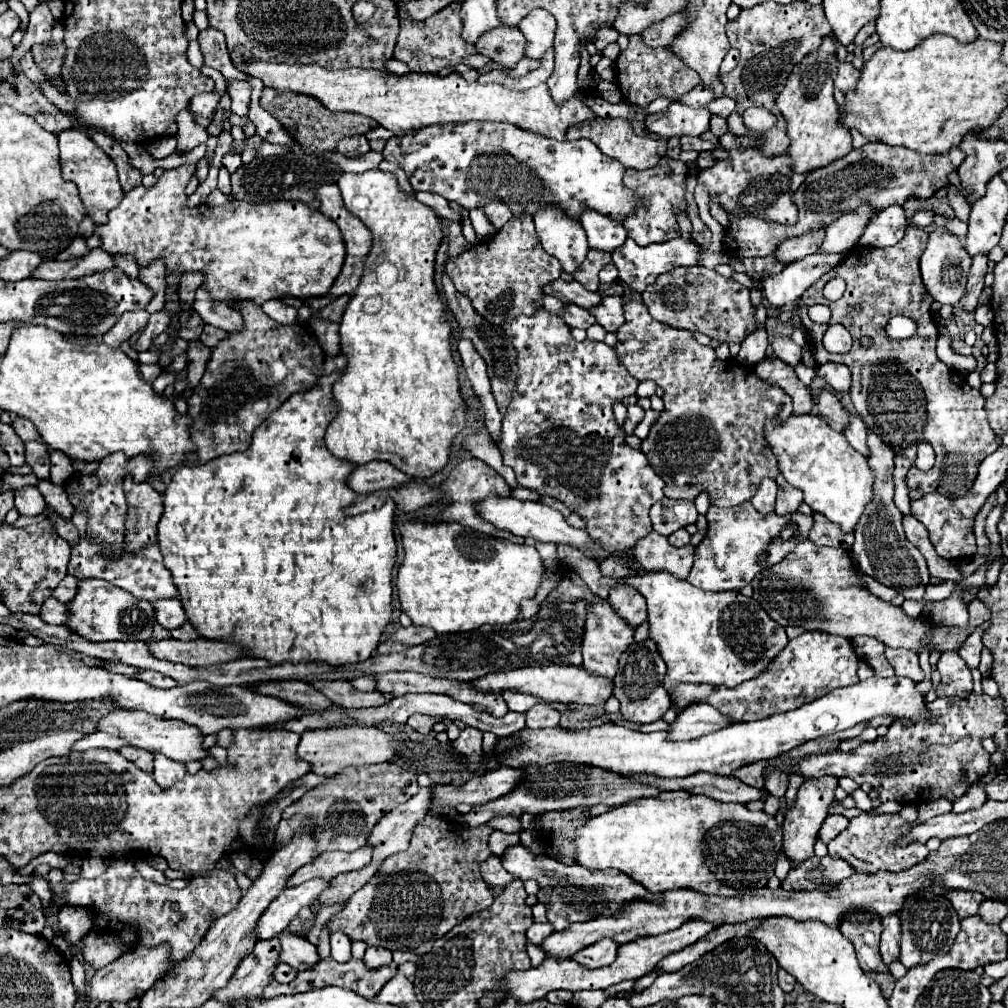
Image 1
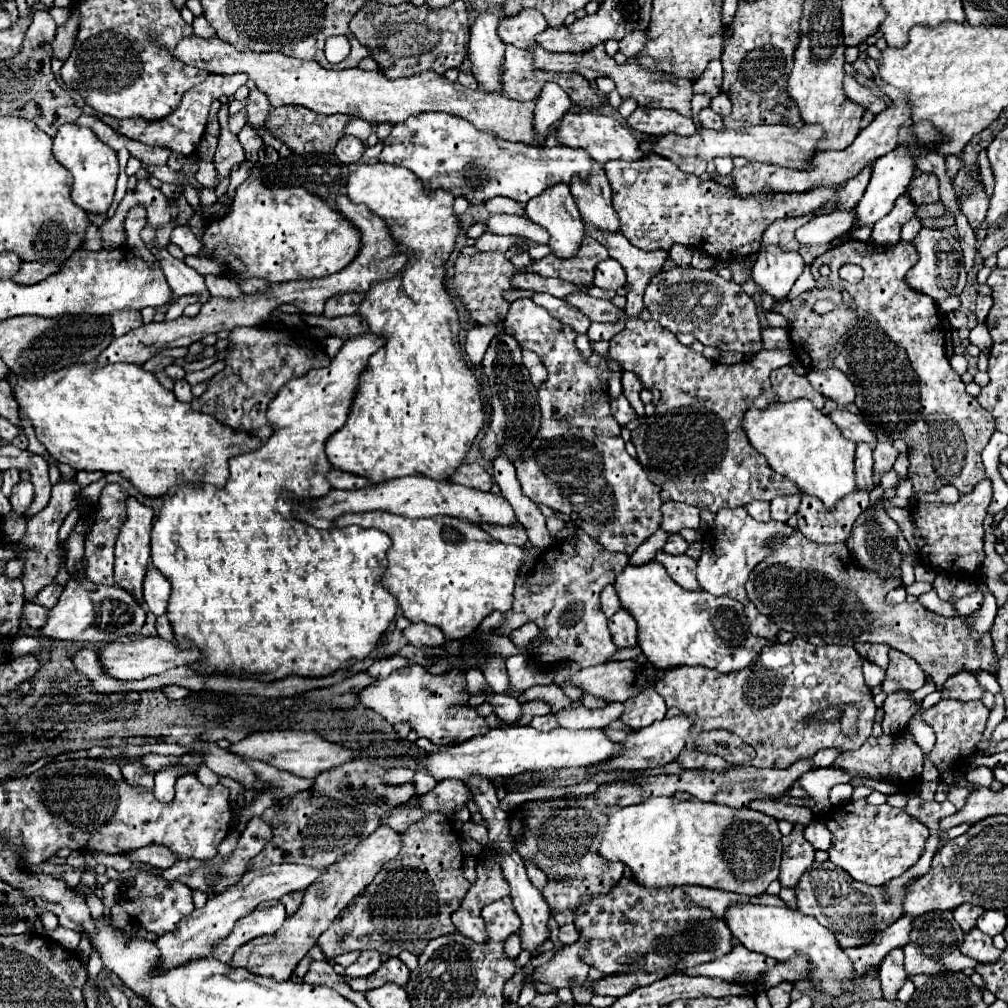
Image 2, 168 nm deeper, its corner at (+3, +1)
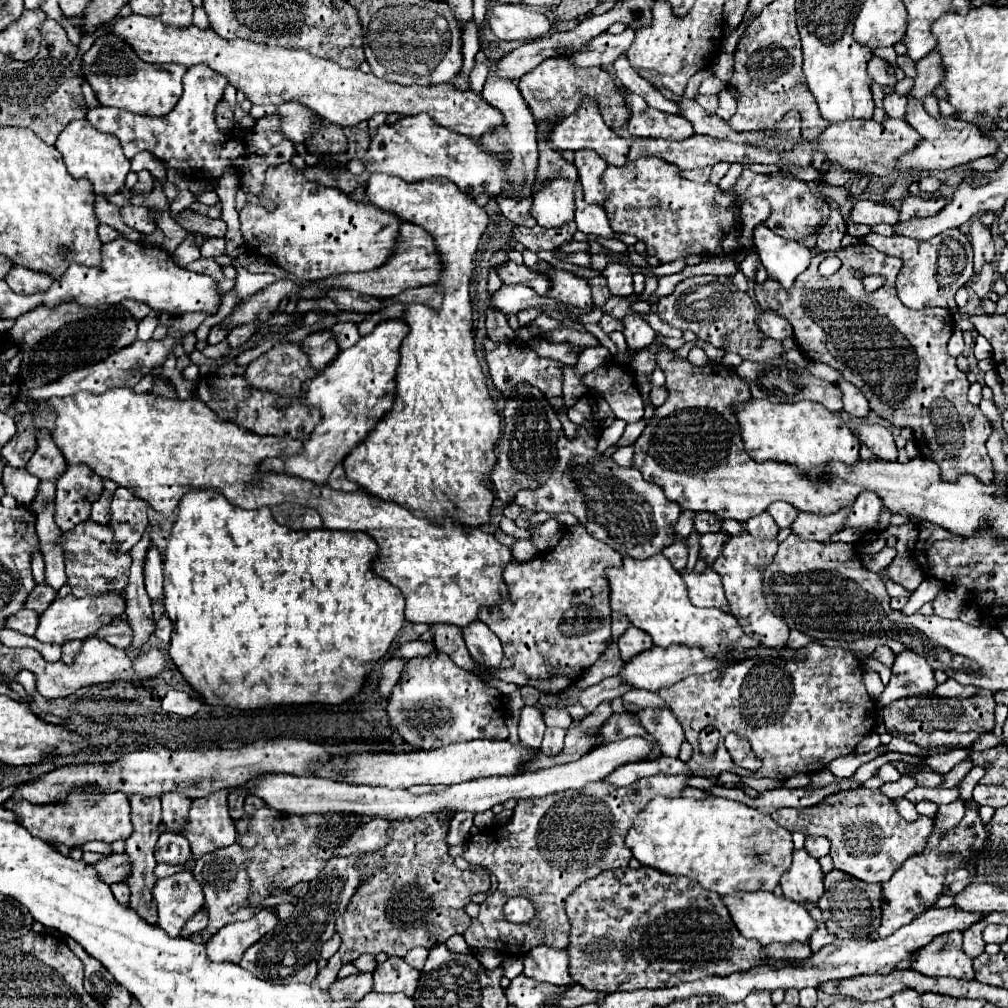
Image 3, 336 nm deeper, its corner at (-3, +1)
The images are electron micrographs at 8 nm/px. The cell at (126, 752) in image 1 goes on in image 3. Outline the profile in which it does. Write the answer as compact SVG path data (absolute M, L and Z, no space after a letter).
M132 794L130 796L130 804L132 804L132 824L134 824L134 834L126 840L126 856L130 858L130 866L132 866L132 874L126 880L128 888L130 888L130 908L142 916L146 922L156 924L158 916L156 916L156 904L152 898L152 886L156 882L154 876L154 846L158 842L158 832L154 832L154 828L160 822L160 798L146 798L146 796L138 796Z

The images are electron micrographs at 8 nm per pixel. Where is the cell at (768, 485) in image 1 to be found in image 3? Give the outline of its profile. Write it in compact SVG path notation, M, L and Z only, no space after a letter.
M762 512L746 522L746 530L756 538L774 538L778 534L778 524L768 512Z

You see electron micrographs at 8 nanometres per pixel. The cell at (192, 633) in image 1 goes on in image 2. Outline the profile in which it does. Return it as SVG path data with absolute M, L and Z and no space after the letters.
M158 616L156 618L156 632L164 640L174 640L174 632L172 632L172 626L170 626L170 622L168 622L166 616Z

